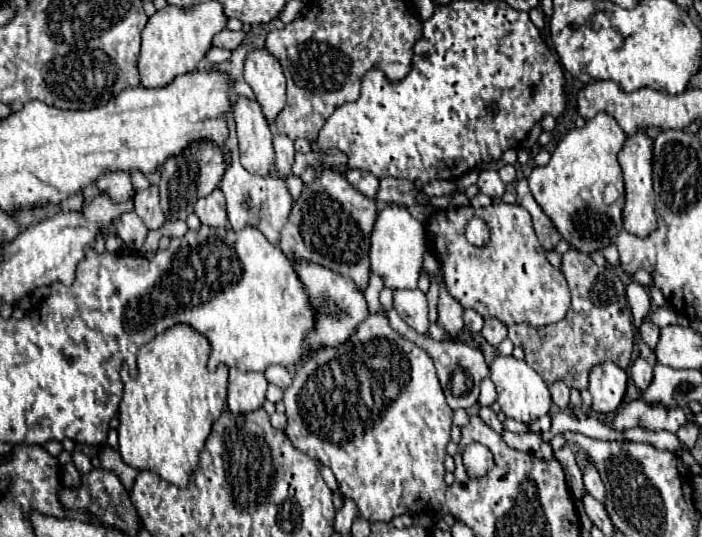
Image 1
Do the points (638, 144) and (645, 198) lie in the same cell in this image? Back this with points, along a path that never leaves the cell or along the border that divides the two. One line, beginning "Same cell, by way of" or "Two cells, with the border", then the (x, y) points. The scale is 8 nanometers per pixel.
Same cell, by way of (646, 188)

